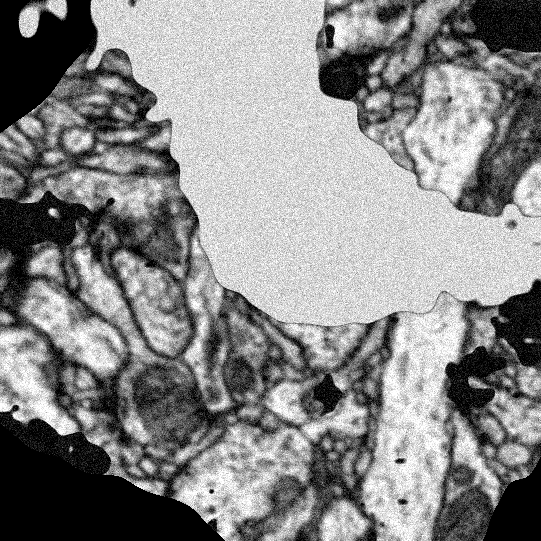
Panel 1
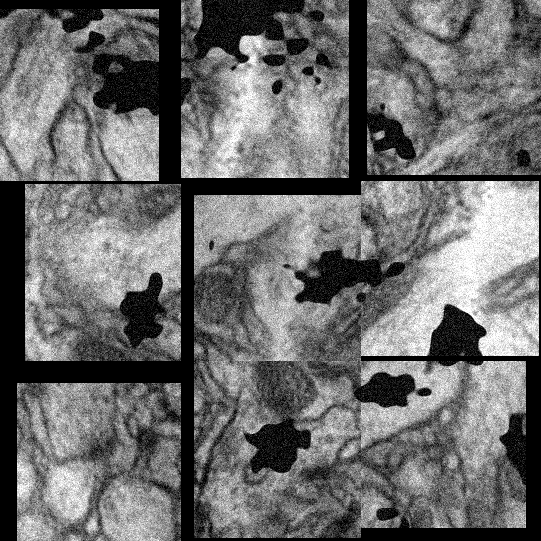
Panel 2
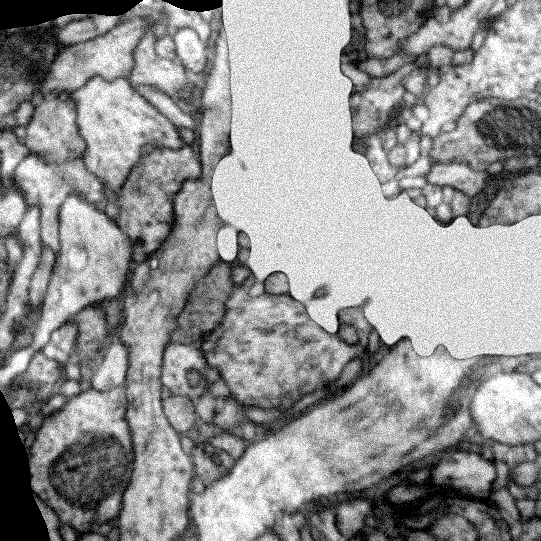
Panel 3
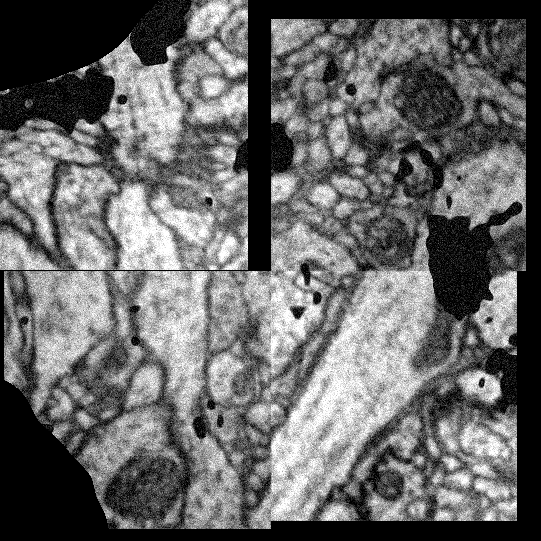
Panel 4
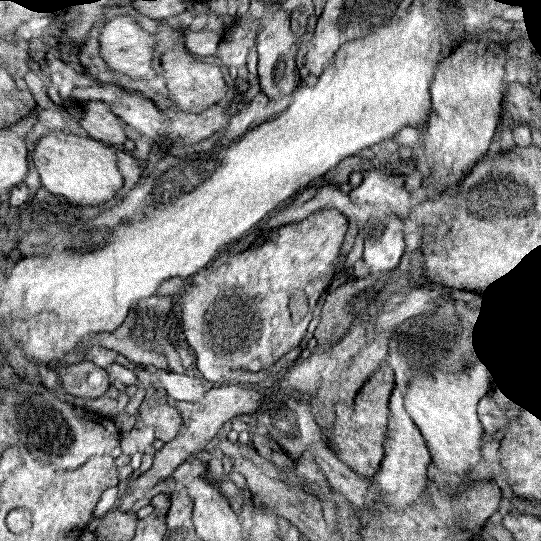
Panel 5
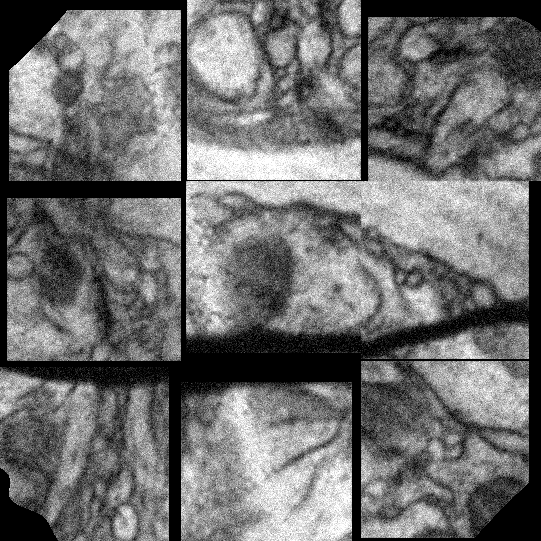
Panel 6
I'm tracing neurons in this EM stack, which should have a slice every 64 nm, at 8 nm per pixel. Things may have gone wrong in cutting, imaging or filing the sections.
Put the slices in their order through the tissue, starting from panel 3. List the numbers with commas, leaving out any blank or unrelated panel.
3, 4, 2, 5, 6, 1

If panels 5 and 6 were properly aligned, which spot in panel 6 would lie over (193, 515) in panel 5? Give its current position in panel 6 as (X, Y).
(66, 395)

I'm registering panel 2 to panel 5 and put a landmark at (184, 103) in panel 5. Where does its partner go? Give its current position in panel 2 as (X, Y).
(388, 215)

